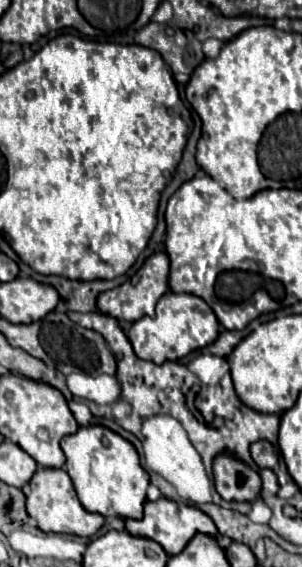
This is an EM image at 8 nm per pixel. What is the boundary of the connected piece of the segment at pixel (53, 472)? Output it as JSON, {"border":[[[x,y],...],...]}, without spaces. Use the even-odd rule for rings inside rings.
{"border":[[[39,468],[31,482],[31,494],[27,496],[27,514],[37,522],[37,526],[43,532],[55,532],[55,534],[75,534],[75,536],[93,536],[103,524],[105,518],[101,514],[87,512],[79,498],[77,492],[71,484],[69,474],[63,468]]]}

